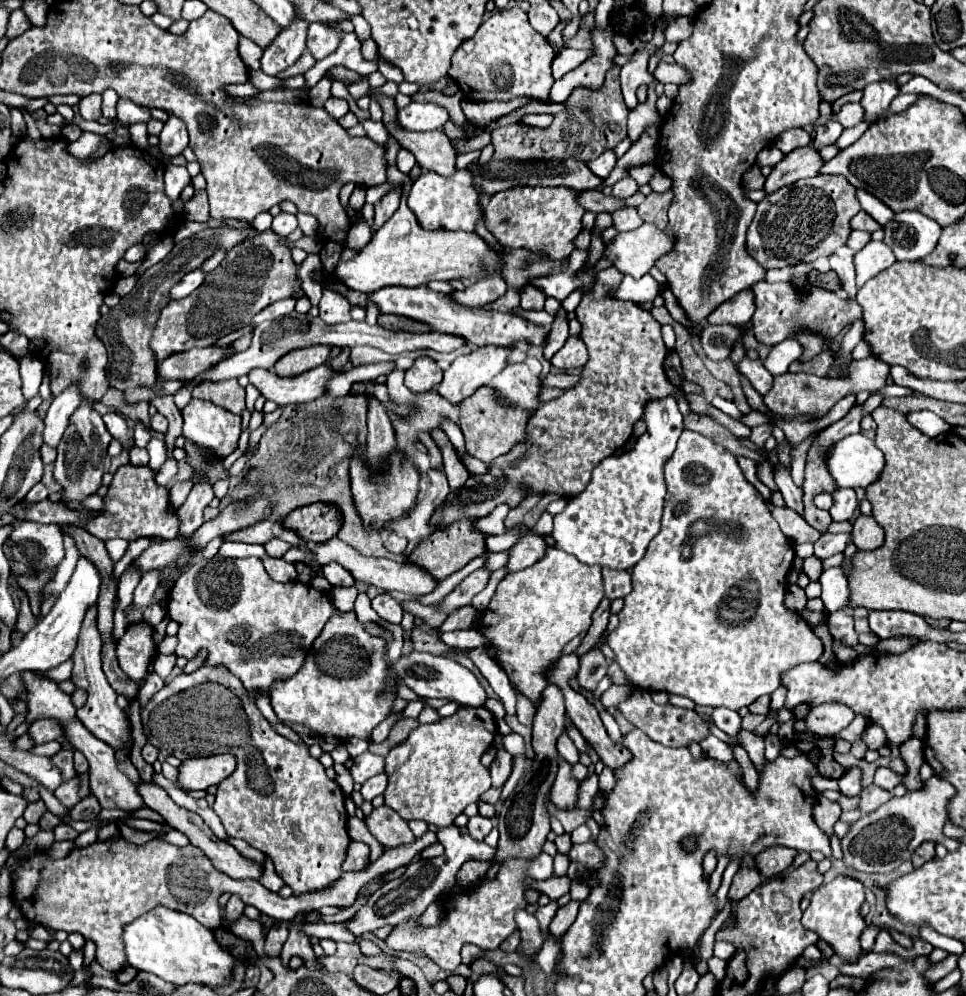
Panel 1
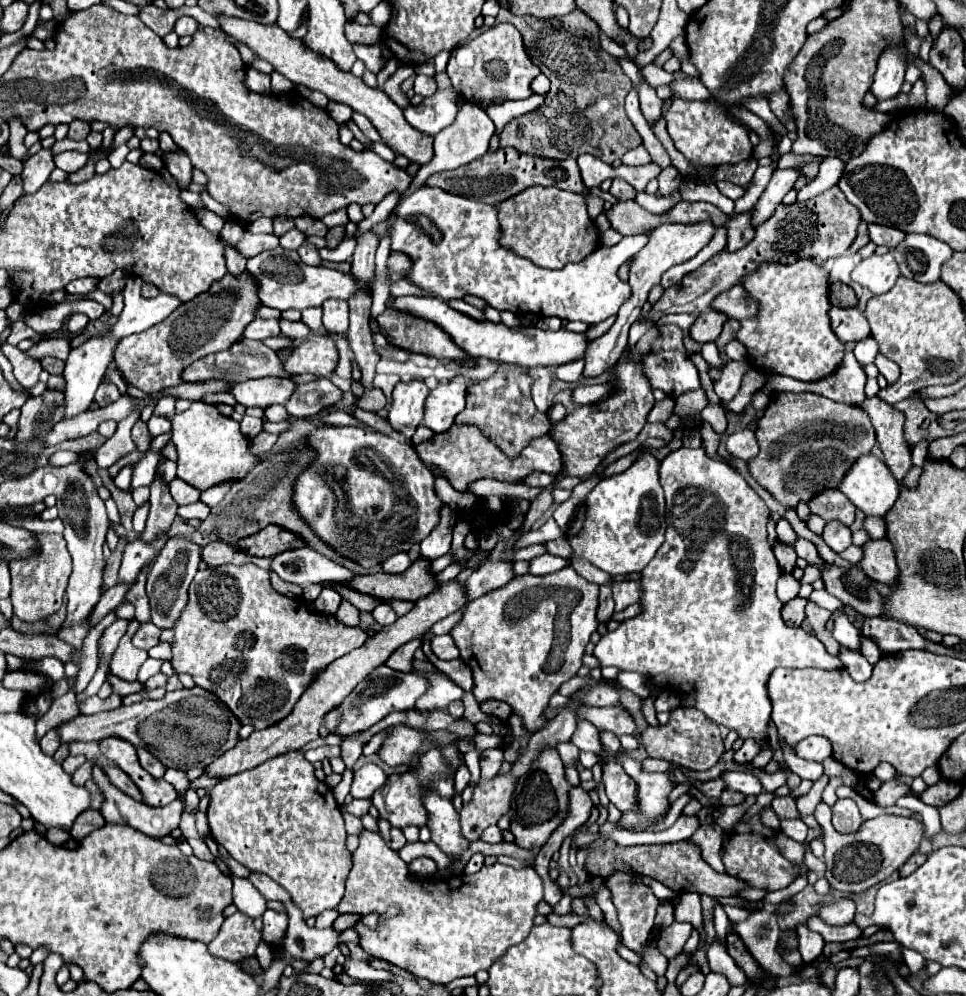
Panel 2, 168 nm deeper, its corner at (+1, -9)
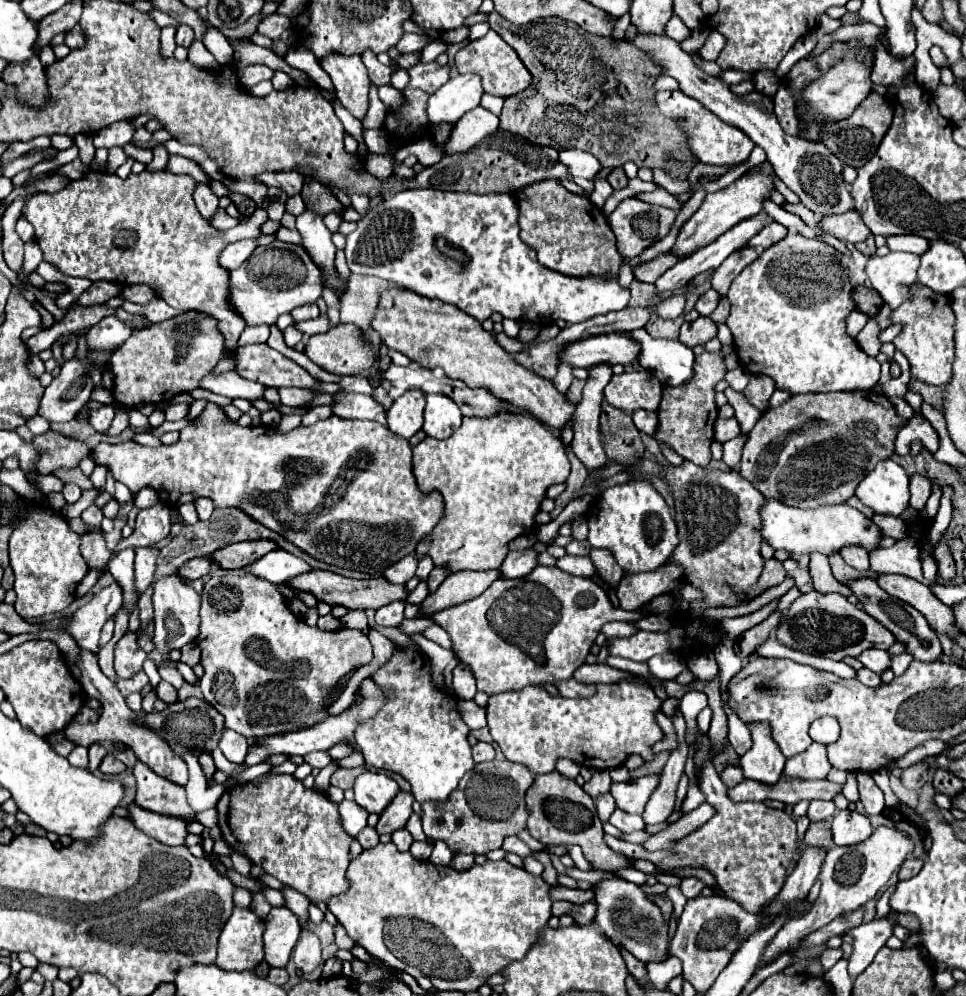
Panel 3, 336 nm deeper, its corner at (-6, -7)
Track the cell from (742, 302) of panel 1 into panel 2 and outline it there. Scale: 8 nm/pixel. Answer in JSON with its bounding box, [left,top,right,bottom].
[691,309,729,343]

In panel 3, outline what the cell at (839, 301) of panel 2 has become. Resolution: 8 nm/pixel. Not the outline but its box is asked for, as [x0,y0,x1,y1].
[852,287,882,317]

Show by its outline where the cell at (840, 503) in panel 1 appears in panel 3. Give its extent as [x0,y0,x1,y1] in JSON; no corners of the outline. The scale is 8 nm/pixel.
[840,545,870,573]

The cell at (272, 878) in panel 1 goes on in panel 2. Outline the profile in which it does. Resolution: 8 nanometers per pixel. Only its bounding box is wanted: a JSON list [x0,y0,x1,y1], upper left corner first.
[263,909,287,947]

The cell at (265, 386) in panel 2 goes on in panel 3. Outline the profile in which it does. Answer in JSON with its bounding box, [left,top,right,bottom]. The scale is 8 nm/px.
[200,371,264,399]

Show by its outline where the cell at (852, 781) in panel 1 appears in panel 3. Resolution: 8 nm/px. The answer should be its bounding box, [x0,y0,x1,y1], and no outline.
[832,811,872,847]

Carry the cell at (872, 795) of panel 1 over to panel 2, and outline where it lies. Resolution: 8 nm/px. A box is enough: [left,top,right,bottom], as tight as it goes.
[873,779,909,807]

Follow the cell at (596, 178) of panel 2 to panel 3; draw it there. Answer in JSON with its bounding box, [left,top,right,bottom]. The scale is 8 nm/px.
[558,149,602,179]

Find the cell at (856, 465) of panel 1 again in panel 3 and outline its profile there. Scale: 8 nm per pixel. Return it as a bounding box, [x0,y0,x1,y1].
[856,459,910,517]

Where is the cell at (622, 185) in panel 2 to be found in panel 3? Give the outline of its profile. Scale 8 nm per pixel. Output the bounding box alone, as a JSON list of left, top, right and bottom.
[606,167,628,189]

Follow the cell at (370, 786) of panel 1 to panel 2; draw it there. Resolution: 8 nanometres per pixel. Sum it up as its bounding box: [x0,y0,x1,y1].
[347,799,371,817]

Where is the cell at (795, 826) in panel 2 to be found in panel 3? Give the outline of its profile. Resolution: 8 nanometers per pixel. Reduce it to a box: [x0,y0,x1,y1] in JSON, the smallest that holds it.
[848,915,894,979]

